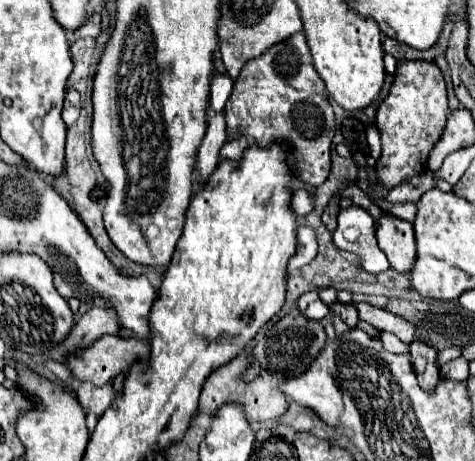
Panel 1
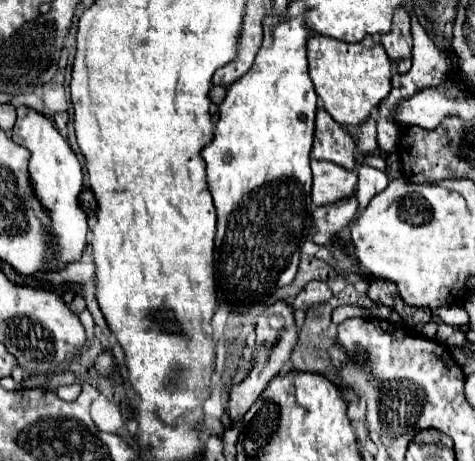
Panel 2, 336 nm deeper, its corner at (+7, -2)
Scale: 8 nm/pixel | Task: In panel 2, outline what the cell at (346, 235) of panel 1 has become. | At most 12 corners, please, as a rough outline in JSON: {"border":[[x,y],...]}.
{"border":[[359,166],[359,212],[389,184],[385,172]]}

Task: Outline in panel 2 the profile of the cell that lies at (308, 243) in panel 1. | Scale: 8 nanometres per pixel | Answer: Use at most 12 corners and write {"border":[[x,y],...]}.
{"border":[[357,196],[315,210],[313,242],[327,246],[353,216]]}

